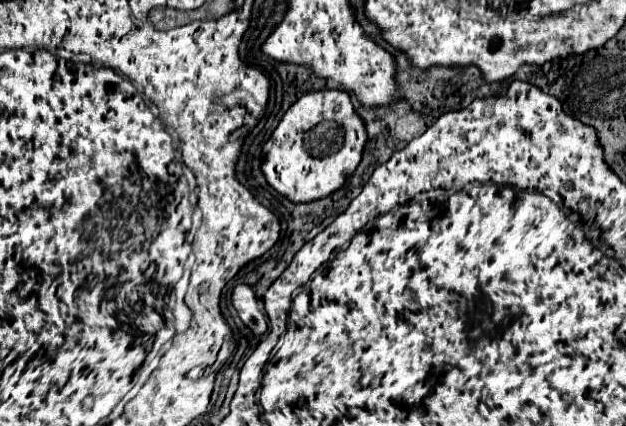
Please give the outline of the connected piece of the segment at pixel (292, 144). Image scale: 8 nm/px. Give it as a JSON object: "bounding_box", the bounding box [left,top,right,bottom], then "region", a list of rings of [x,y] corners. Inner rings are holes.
{"bounding_box":[261,89,365,203],"region":[[[325,89],[307,93],[289,107],[269,141],[263,145],[265,157],[261,173],[265,175],[265,181],[291,203],[317,201],[337,191],[355,171],[361,161],[365,141],[365,125],[357,117],[347,91]],[[319,123],[323,123],[323,135],[315,139],[315,127]]]}

